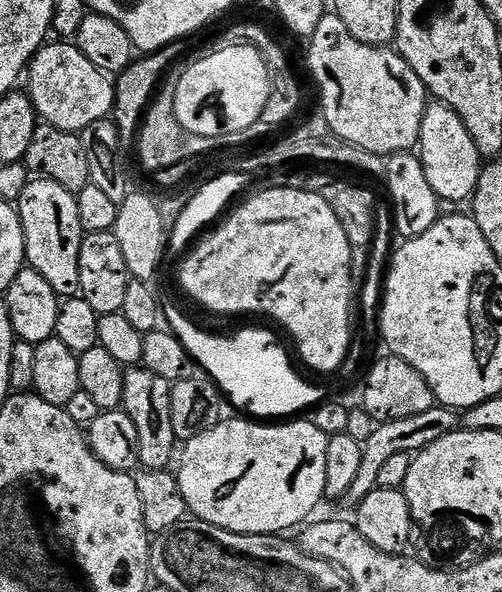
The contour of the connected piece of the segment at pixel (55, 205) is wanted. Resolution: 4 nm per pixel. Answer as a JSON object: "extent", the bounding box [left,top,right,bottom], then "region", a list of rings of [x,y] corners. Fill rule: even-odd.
{"extent":[18,179,85,299],"region":[[[43,179],[29,180],[26,191],[22,191],[18,202],[18,212],[24,232],[24,255],[27,264],[61,299],[75,297],[80,291],[78,279],[78,251],[85,232],[78,219],[76,194],[66,191],[53,181]]]}

